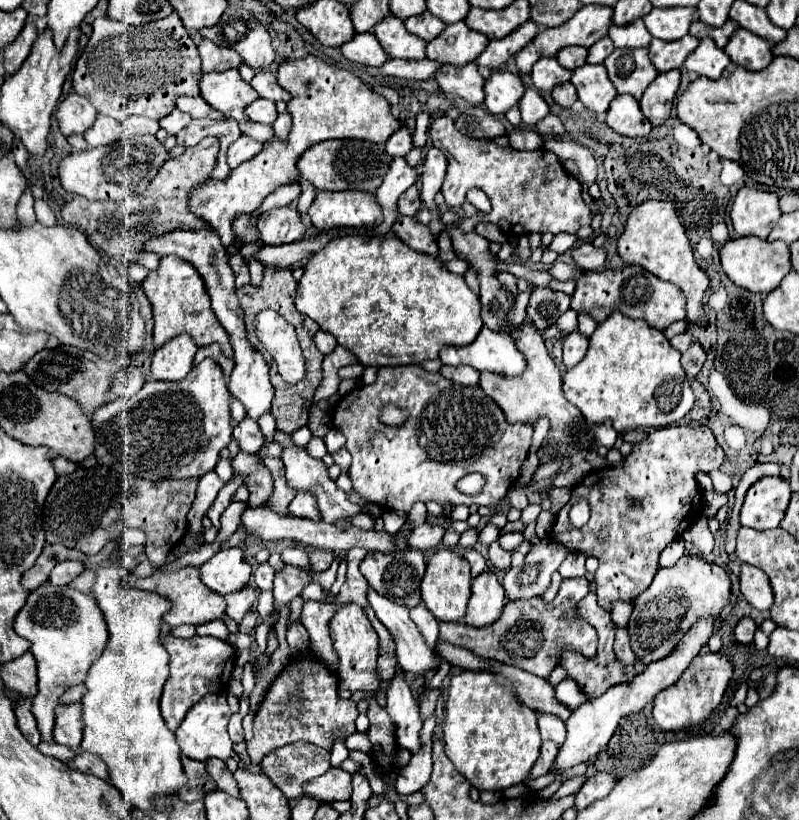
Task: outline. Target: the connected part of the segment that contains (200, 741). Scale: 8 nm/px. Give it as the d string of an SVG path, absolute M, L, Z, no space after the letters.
M224 693L206 695L206 699L200 699L198 703L194 703L194 707L186 713L182 725L176 729L176 739L178 739L182 753L190 759L196 759L196 761L206 761L210 757L218 757L222 761L228 761L234 755L232 741L230 741L228 731L226 731L230 715L232 713L228 709Z

